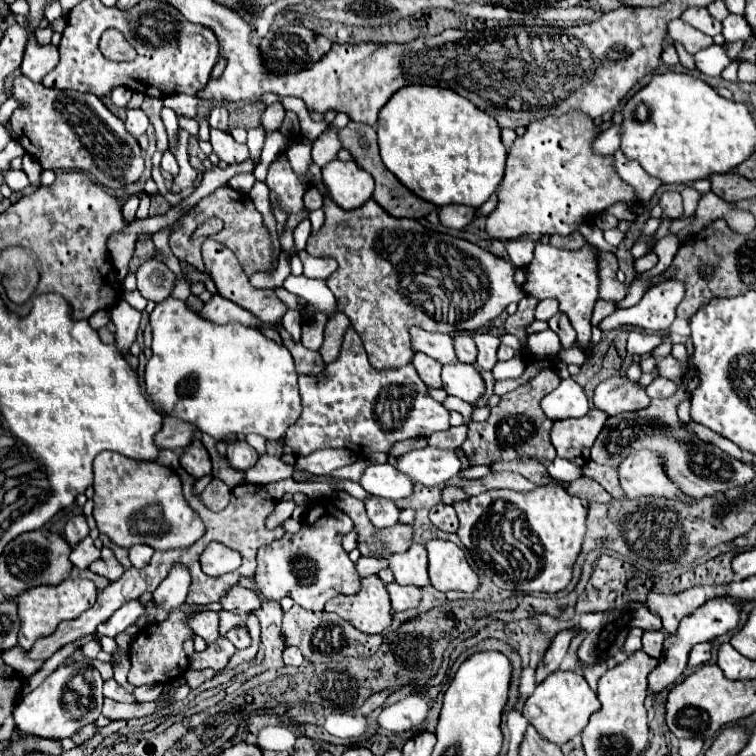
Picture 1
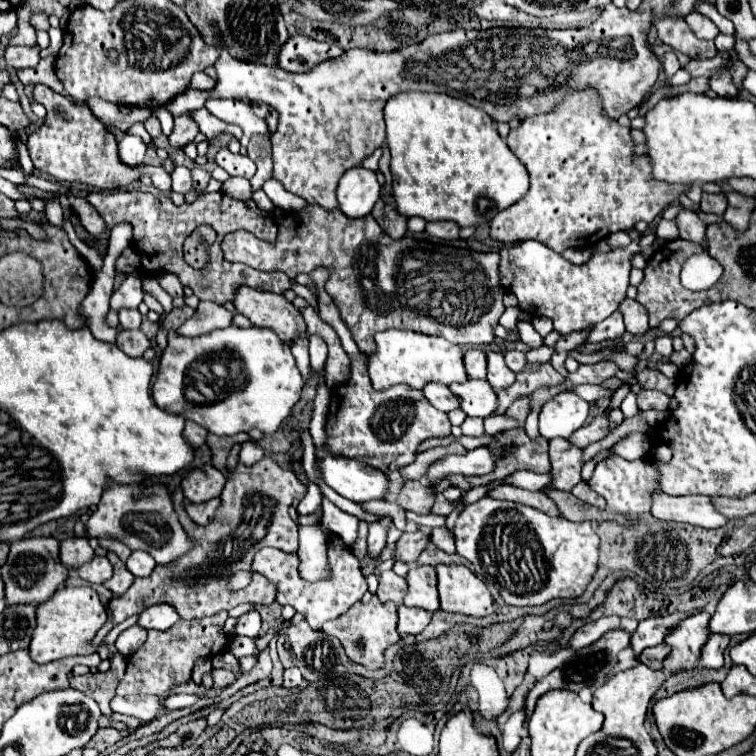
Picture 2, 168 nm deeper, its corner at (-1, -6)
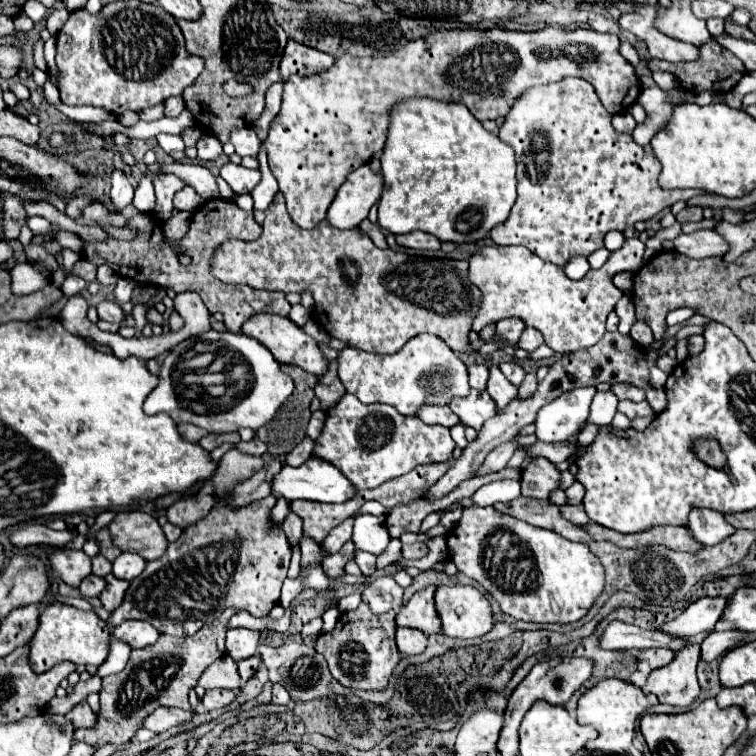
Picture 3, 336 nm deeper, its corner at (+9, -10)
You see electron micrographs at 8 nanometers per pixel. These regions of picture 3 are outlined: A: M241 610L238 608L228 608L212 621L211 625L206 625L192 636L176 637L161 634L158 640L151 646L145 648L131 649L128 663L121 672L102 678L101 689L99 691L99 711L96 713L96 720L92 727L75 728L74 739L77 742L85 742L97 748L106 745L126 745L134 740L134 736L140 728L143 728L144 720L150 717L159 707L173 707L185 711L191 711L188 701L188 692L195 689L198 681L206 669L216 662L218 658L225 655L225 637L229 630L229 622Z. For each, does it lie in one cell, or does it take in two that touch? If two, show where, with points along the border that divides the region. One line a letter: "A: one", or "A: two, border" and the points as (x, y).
A: one

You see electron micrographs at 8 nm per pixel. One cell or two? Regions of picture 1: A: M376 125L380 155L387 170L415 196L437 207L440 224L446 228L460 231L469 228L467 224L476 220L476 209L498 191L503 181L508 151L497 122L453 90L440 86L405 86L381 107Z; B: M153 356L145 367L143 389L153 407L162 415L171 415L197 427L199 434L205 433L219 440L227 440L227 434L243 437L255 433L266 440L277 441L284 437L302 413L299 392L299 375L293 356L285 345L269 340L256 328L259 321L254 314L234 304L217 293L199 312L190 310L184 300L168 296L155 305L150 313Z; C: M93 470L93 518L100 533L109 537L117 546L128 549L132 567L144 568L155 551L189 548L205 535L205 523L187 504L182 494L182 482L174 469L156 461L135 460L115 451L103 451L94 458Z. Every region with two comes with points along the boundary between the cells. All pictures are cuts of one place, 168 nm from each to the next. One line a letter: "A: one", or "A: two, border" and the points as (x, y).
A: two, border (437, 208), (449, 203), (462, 203), (475, 209)
B: two, border (197, 313), (206, 319), (208, 318), (220, 324), (238, 321), (255, 327)
C: two, border (127, 548), (143, 543), (155, 550)

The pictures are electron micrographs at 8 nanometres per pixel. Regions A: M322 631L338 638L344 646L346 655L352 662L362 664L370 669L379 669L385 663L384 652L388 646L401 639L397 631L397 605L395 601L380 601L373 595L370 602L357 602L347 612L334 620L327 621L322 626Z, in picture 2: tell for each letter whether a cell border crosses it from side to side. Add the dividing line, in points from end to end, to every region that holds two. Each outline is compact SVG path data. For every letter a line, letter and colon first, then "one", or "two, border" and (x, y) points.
A: one

